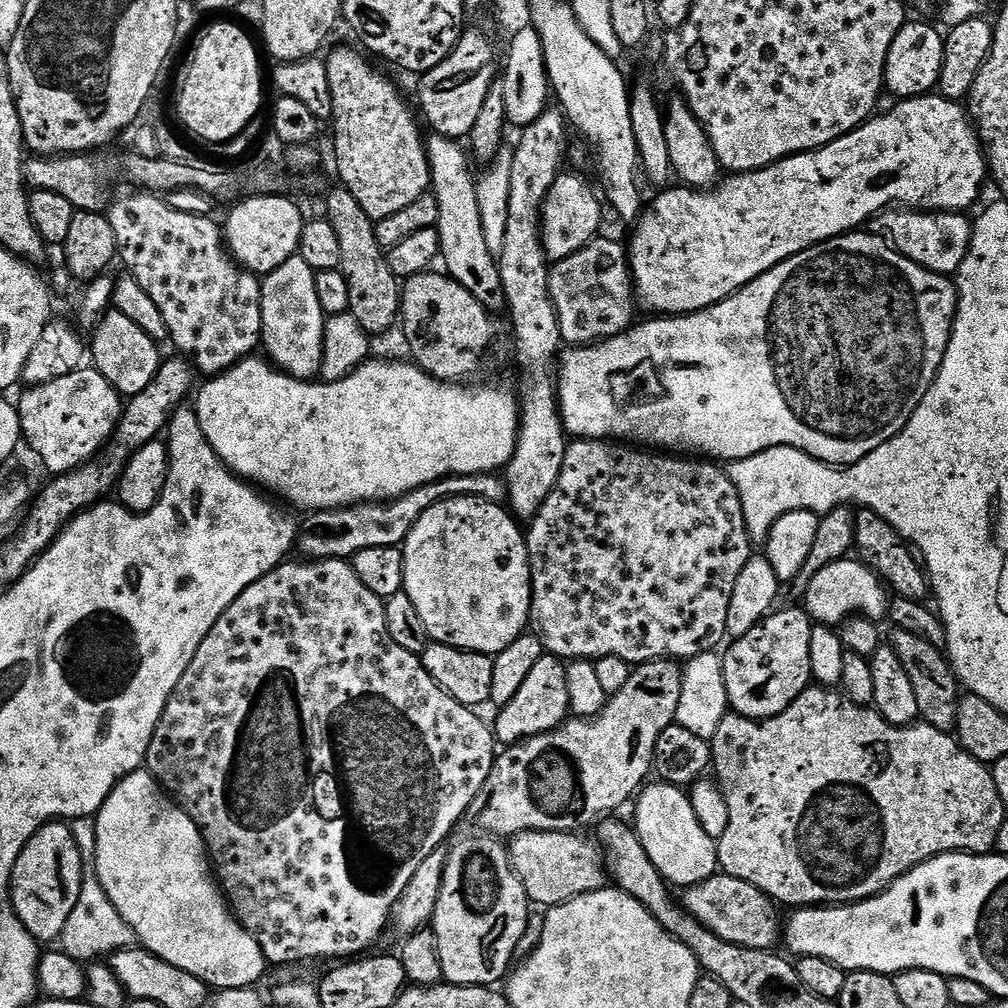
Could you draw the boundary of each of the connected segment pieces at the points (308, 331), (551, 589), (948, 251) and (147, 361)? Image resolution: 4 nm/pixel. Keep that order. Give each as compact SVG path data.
M301 255L292 256L261 283L263 334L261 343L267 357L281 371L298 380L315 379L319 373L324 349L324 311L315 293L316 272Z
M576 438L568 444L562 462L562 474L558 474L558 482L546 498L542 510L538 510L538 514L527 525L526 539L532 571L531 635L539 638L551 655L568 662L595 662L607 656L622 658L630 666L669 658L687 662L696 655L719 649L719 644L726 640L726 614L730 614L730 594L734 594L734 582L738 582L742 566L746 566L746 562L754 555L754 541L748 535L738 490L719 463L704 458L681 458L676 454L653 454L648 450L637 450L608 440Z
M885 210L870 224L871 231L883 233L889 244L910 258L940 276L951 277L962 266L966 250L972 241L973 221L959 212L930 212L927 210Z
M109 310L95 325L92 346L90 342L91 363L100 371L102 378L106 378L106 382L110 382L110 386L114 386L114 390L124 398L142 394L142 390L154 382L162 363L155 338L138 321L118 310Z

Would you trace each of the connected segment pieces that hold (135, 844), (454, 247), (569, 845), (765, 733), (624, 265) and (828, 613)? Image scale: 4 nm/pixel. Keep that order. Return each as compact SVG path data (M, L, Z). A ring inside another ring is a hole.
M144 768L132 772L131 776L123 776L114 786L114 790L108 795L106 802L94 817L96 821L96 843L94 845L96 865L94 865L94 871L98 882L102 886L102 890L106 890L110 902L114 902L114 910L118 910L118 914L122 914L122 918L126 918L126 922L134 930L137 941L147 952L152 952L158 958L170 962L170 966L178 966L178 970L186 970L186 974L194 974L194 978L198 978L212 990L251 988L259 985L259 980L264 976L264 968L266 969L262 950L258 946L258 942L254 942L254 938L250 938L248 931L232 915L231 907L214 875L214 869L208 859L208 850L204 846L204 839L198 826L187 816L179 803L173 797L171 800L163 791L167 792L160 781L156 780L151 772Z
M429 135L426 140L428 165L432 171L431 195L438 202L438 222L435 229L440 234L440 260L451 276L466 290L476 295L476 301L489 310L503 309L506 301L502 290L502 278L498 260L490 254L482 232L482 219L479 214L477 177L472 177L468 169L470 156L459 148L455 139Z
M529 830L529 832L519 832L518 835L511 837L511 839L507 841L506 847L508 850L508 857L512 863L512 868L518 874L518 878L526 890L528 899L533 905L544 904L543 907L545 909L549 909L552 908L555 904L565 904L574 898L578 898L582 894L586 894L587 892L596 892L599 888L605 887L606 880L604 880L604 872L606 876L606 857L599 843L597 843L595 839L589 838L589 840L587 840L587 838L584 836L587 835L577 834L574 832L543 832L542 830Z
M810 686L782 714L769 720L752 720L749 716L727 714L718 723L717 733L711 738L712 768L715 783L730 810L730 822L726 822L726 834L716 845L716 859L723 875L742 878L750 886L758 886L777 905L791 906L835 906L854 904L858 900L869 900L890 887L900 876L911 868L941 856L947 852L971 852L988 854L996 847L998 830L1006 823L1006 809L995 788L989 765L972 757L955 735L938 730L923 722L904 727L891 725L872 706L856 704L839 691L823 686Z
M597 238L570 258L555 261L548 269L548 289L565 345L599 344L628 331L637 319L628 253L616 240Z
M845 558L826 566L815 580L807 581L802 607L816 624L839 626L849 616L861 615L877 622L888 615L890 592L883 580L859 559Z

